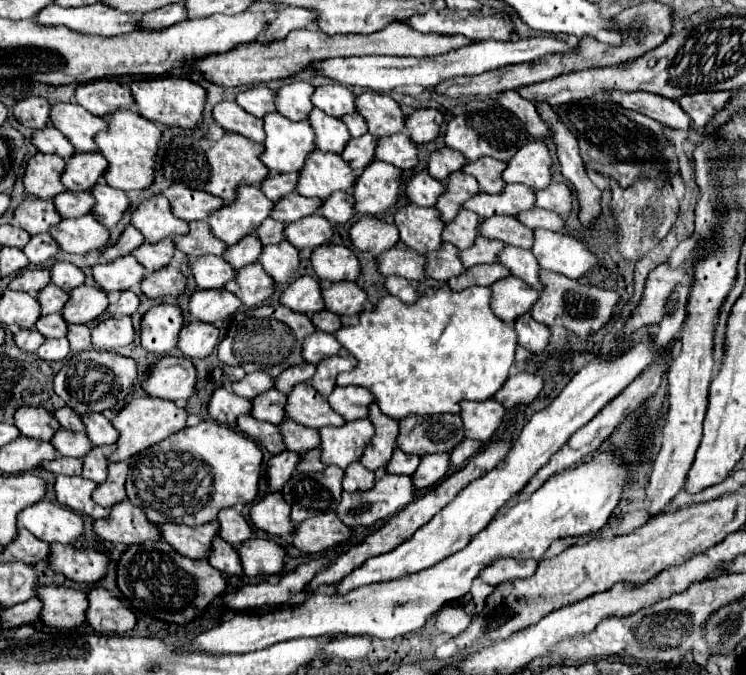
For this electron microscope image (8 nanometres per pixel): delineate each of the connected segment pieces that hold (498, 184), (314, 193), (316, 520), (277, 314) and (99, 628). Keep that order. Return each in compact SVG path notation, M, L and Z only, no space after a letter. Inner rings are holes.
M482 157L480 161L466 163L462 171L476 177L478 183L480 183L480 189L484 193L500 193L506 185L502 181L502 171L504 169L506 169L504 161L498 161L498 159L492 159L492 157Z
M316 149L310 153L306 167L300 171L298 193L304 197L326 199L334 191L350 193L358 175L354 169L342 161L338 153L324 153Z
M322 513L296 525L294 547L318 555L350 541L352 535L354 531L348 529L348 525L344 525L340 519L336 519L336 513Z
M260 305L254 309L244 309L234 315L226 337L218 347L218 357L222 363L232 367L244 365L246 373L264 371L272 377L278 377L284 369L304 363L302 343L304 337L314 331L316 327L308 315L296 313L284 305Z
M102 587L92 589L88 593L88 601L90 607L86 617L96 633L126 633L138 623L136 611Z

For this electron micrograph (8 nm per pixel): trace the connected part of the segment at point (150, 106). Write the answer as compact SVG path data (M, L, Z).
M156 77L156 79L140 79L132 83L132 93L142 117L180 129L196 129L202 123L202 111L206 103L206 89L190 79L180 77Z

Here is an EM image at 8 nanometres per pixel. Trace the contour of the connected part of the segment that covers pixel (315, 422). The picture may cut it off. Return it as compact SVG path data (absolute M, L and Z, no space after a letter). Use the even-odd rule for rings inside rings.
M300 383L288 395L286 403L288 419L306 425L306 427L340 427L346 421L328 405L328 399L322 397L310 383Z

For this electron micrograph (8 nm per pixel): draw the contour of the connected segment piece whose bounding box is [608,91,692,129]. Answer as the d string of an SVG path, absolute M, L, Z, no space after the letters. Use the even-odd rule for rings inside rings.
M612 91L608 99L624 109L638 111L646 117L656 119L658 123L672 127L672 129L690 129L692 119L680 109L680 105L674 99L656 95L656 93L646 93L646 91Z

